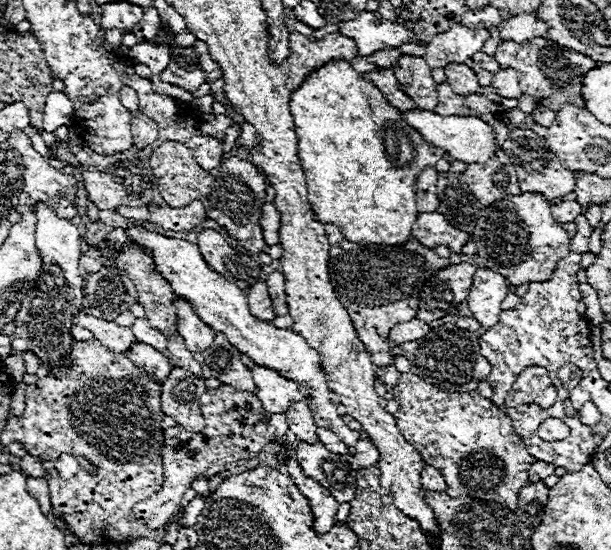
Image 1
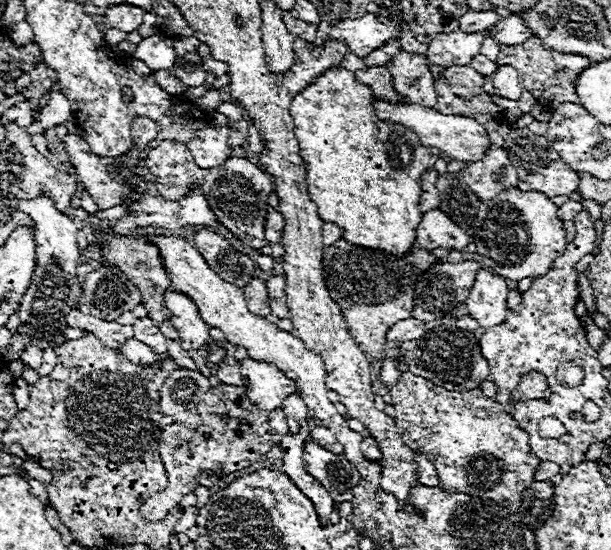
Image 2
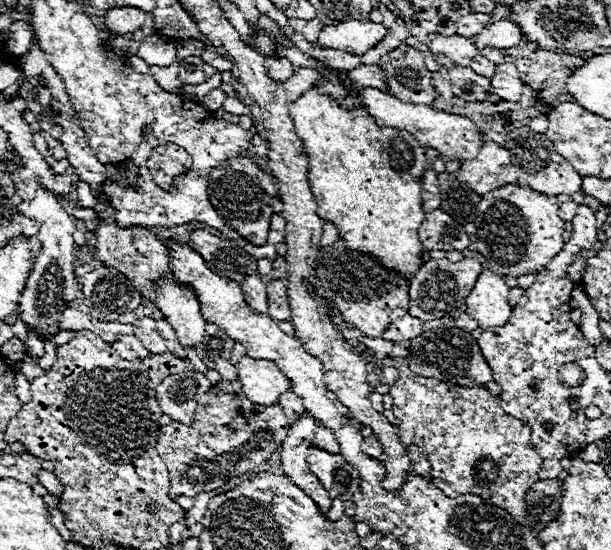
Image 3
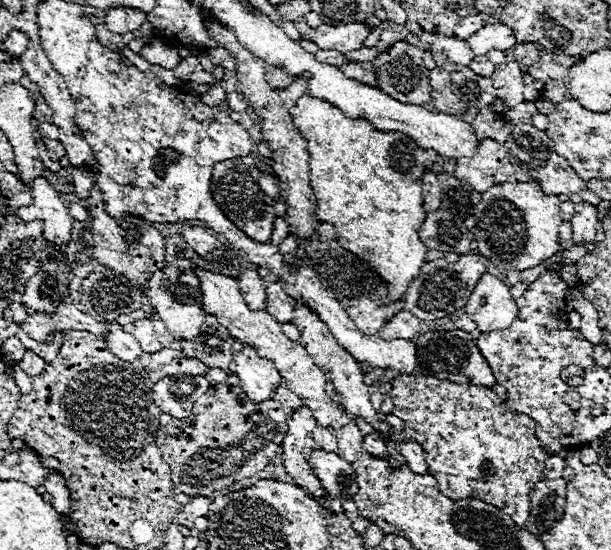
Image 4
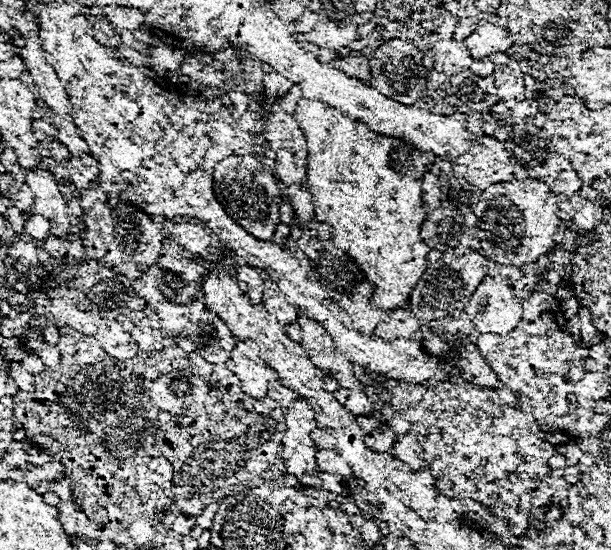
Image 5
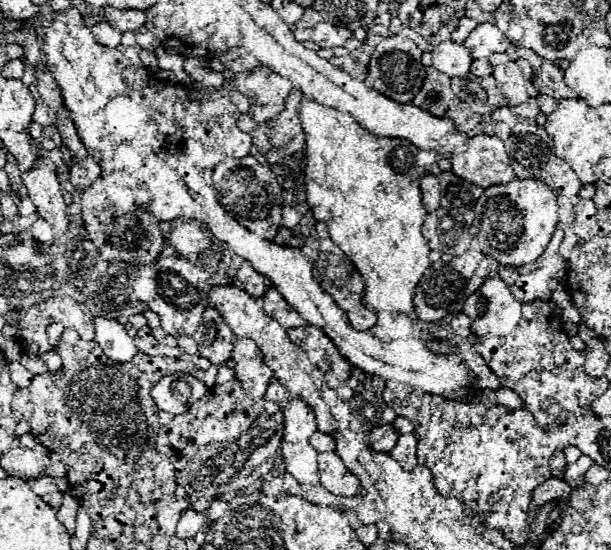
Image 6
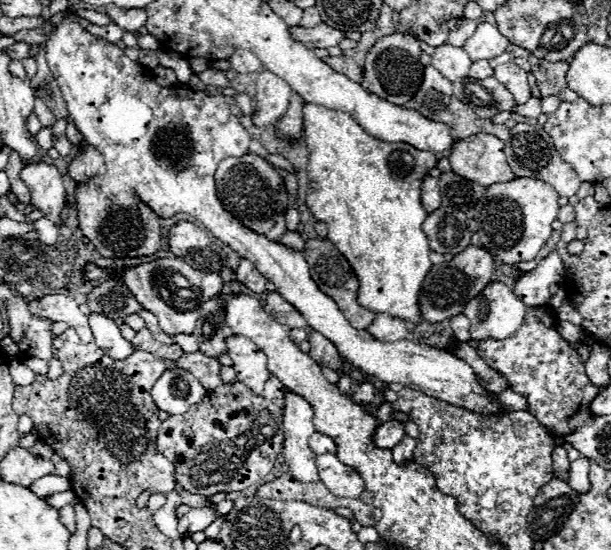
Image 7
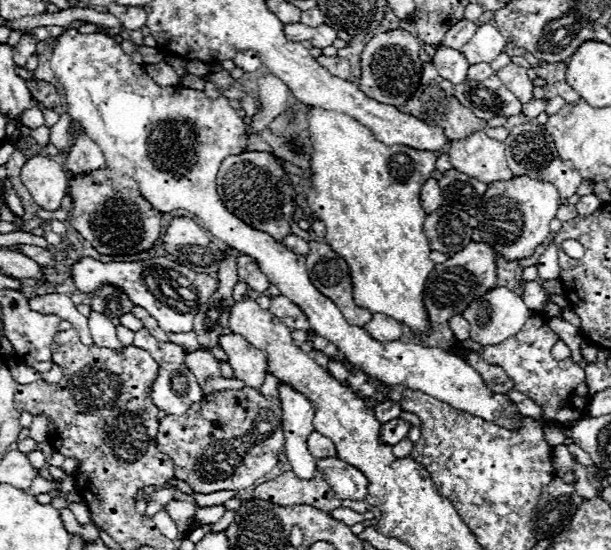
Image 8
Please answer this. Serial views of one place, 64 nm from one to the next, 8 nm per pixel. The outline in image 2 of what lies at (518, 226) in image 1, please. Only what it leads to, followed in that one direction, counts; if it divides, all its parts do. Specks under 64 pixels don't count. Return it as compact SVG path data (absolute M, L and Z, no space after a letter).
M518 188L498 194L494 202L480 204L478 220L472 224L472 242L476 244L478 254L482 256L482 264L514 282L522 278L540 278L542 274L546 274L554 258L562 256L568 246L566 230L562 226L562 220L556 216L556 210L558 206L548 196L540 192L522 192Z

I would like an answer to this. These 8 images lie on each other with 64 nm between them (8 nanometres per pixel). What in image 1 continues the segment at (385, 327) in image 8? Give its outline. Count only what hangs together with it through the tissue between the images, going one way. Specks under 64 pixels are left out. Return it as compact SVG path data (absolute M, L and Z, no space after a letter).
M414 318L414 320L408 320L408 322L396 324L396 326L390 330L390 340L394 340L396 344L414 342L414 340L418 340L418 338L424 338L430 330L432 330L432 328L430 328L426 322Z

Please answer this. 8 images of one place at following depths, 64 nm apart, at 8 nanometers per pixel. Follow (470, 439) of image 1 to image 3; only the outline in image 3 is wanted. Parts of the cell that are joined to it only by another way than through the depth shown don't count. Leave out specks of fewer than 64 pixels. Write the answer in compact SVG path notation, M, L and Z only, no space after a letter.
M396 358L394 366L400 372L398 380L390 388L390 396L394 400L392 412L400 420L398 422L398 438L404 446L416 444L422 450L422 454L430 460L434 484L450 498L456 498L460 494L480 496L486 502L508 510L508 514L512 514L516 518L516 522L522 522L524 520L522 516L526 512L524 496L532 488L532 484L538 480L538 472L544 462L530 444L530 434L532 434L530 426L526 426L522 420L506 414L502 410L498 398L490 396L490 392L482 386L450 390L444 382L412 374L402 358Z

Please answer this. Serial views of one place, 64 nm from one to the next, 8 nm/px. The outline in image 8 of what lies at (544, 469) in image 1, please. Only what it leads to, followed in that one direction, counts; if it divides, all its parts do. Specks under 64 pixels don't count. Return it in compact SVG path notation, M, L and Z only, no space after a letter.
M564 444L554 446L552 448L552 464L554 464L554 472L556 476L560 476L564 482L574 482L574 474L572 474L572 466L574 466L574 458L568 452L568 448Z

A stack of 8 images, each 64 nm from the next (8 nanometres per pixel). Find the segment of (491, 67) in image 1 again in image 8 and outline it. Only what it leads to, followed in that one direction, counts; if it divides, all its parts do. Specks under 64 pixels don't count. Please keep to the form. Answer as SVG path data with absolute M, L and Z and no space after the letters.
M480 62L478 66L470 66L470 70L468 70L468 80L472 80L472 82L482 82L482 80L486 80L488 76L492 76L494 74L494 70L490 68L490 64L486 64L486 62Z

